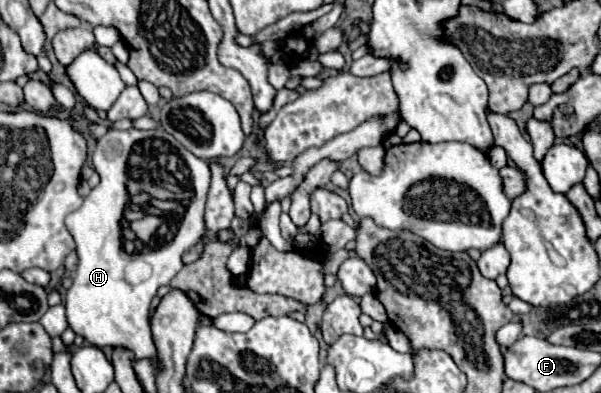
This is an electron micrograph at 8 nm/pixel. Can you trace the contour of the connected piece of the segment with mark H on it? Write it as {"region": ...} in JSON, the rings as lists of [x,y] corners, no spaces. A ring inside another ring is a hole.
{"region":[[[109,130],[101,140],[97,140],[97,148],[93,152],[93,168],[101,176],[99,186],[95,186],[89,196],[85,196],[83,206],[71,212],[65,220],[71,236],[77,242],[79,266],[73,278],[73,286],[67,290],[67,322],[75,334],[89,340],[93,346],[103,348],[125,348],[133,352],[135,360],[151,360],[155,366],[155,374],[161,372],[161,360],[157,356],[157,346],[153,342],[151,324],[149,324],[149,308],[151,300],[157,296],[161,286],[167,286],[171,278],[185,266],[183,256],[197,246],[205,236],[205,198],[211,184],[211,172],[203,158],[191,154],[181,142],[169,136],[165,130],[145,132],[145,130]],[[139,140],[165,140],[169,142],[177,154],[179,162],[185,164],[181,174],[181,202],[185,206],[185,214],[177,228],[177,234],[159,248],[127,254],[121,242],[121,218],[125,204],[129,202],[129,192],[125,182],[127,176],[127,160],[129,154]]]}

